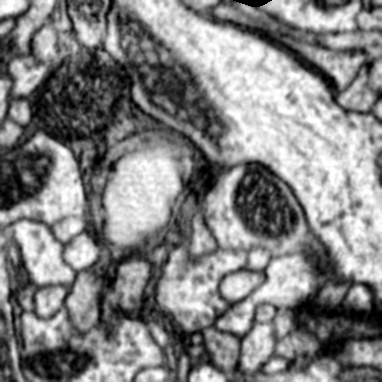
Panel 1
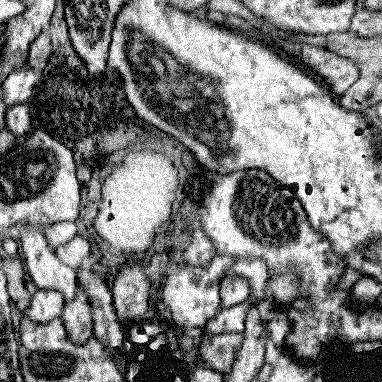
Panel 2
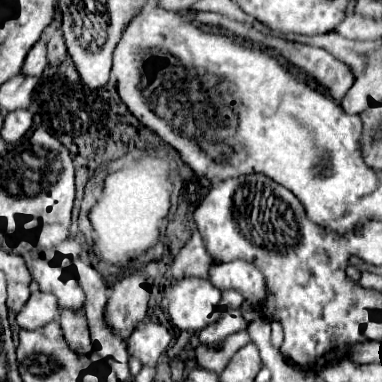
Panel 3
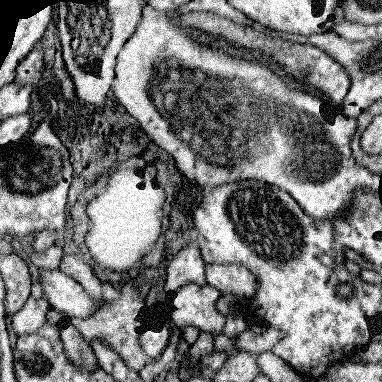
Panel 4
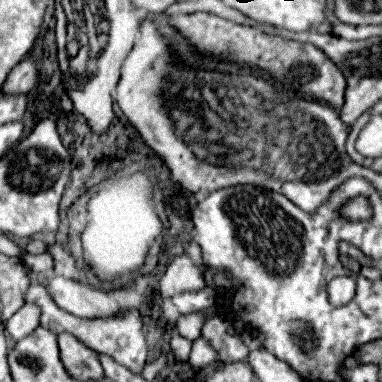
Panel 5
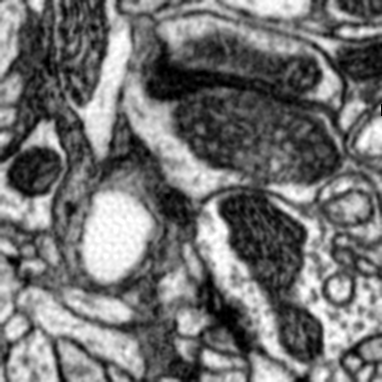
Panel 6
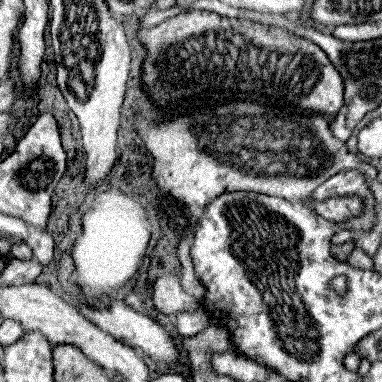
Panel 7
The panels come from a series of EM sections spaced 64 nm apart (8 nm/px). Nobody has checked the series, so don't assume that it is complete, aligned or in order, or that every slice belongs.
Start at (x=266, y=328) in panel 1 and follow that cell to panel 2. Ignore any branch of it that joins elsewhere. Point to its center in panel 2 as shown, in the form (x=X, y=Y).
(x=249, y=360)

